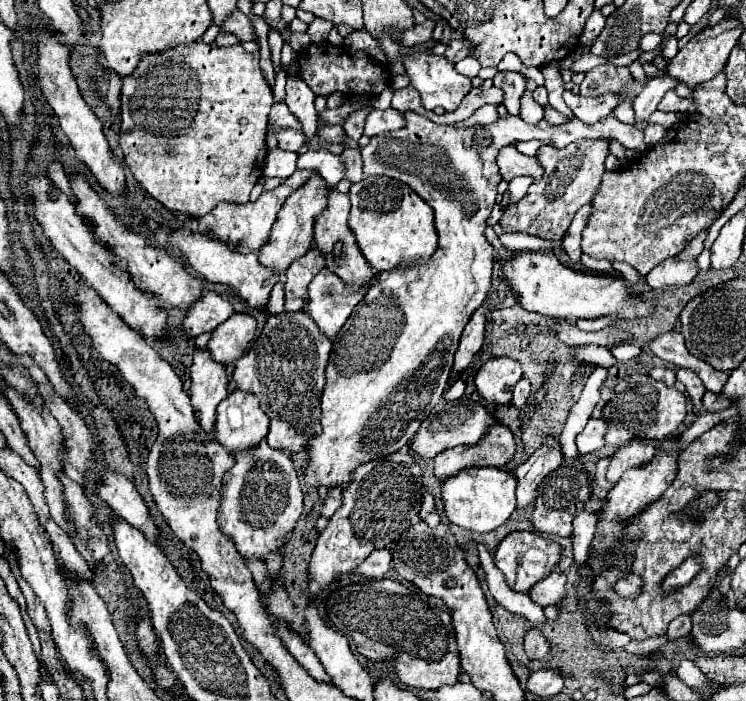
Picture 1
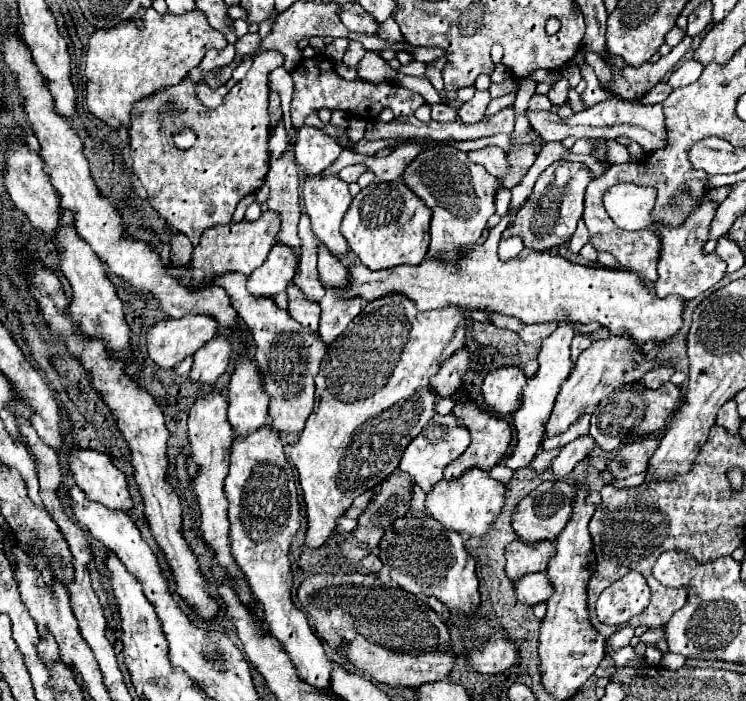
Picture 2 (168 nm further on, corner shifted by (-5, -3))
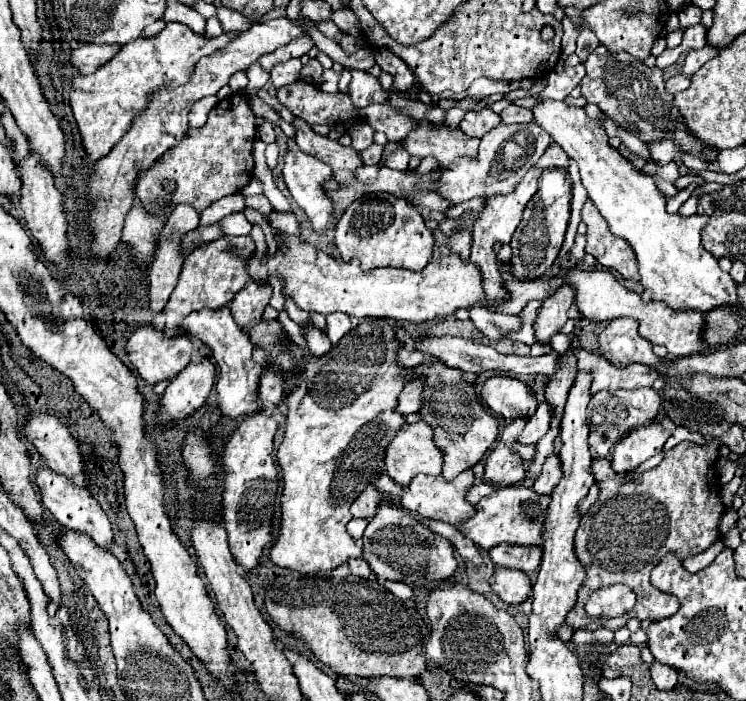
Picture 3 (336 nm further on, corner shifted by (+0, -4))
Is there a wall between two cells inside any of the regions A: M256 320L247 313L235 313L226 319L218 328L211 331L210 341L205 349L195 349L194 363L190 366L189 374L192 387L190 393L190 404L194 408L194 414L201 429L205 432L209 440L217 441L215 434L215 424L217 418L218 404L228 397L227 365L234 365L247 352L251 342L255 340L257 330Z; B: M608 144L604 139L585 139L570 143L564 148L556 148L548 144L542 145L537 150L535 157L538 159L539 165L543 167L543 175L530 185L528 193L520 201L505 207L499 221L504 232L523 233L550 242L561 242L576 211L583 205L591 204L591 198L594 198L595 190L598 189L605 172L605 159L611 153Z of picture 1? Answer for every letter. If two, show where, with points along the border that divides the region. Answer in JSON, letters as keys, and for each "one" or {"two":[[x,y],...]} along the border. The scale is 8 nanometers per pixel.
{"A":{"two":[[206,348],[216,361],[225,366]]},"B":"one"}

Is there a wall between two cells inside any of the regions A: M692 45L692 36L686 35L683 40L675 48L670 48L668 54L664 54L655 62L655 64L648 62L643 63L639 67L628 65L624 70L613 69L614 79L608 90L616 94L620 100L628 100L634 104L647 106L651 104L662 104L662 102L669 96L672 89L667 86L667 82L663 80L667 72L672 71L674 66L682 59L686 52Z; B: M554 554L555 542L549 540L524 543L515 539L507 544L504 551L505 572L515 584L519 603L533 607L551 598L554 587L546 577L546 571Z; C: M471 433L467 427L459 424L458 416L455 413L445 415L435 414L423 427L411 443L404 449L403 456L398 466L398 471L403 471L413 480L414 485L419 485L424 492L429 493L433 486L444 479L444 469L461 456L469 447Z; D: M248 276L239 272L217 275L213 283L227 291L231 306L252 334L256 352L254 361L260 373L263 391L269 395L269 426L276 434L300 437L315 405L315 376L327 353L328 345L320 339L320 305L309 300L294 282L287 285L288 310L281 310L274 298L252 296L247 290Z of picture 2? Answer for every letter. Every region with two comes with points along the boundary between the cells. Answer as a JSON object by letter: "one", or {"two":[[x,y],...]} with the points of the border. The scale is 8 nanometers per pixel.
{"A":{"two":[[662,79],[639,98],[630,100]]},"B":{"two":[[545,573],[529,573],[513,581]]},"C":"one","D":{"two":[[286,312],[310,331],[317,332]]}}

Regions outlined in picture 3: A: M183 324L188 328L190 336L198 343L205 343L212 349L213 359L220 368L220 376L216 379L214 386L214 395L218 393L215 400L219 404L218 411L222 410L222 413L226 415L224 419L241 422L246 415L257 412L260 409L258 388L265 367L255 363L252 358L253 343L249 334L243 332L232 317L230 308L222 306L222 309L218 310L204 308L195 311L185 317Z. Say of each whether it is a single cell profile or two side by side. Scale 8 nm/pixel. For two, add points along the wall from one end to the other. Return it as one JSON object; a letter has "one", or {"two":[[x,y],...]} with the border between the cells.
{"A":"one"}

